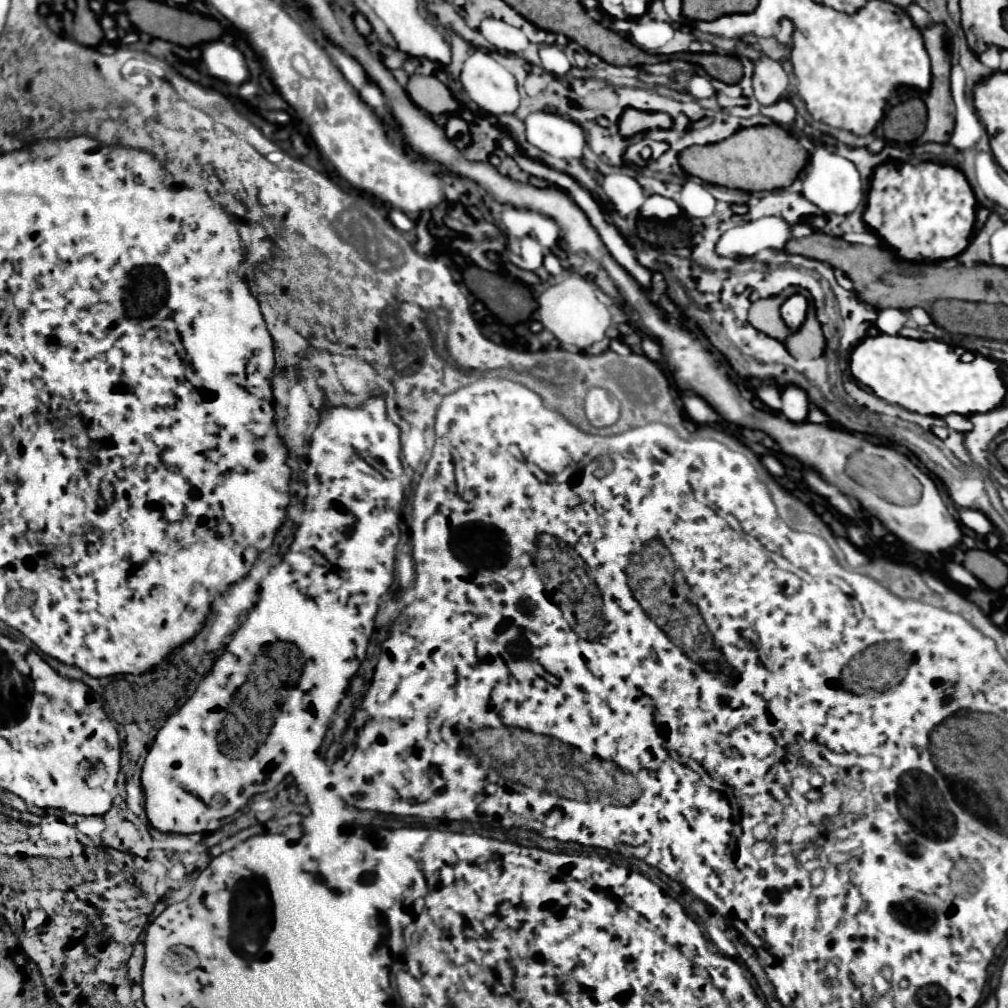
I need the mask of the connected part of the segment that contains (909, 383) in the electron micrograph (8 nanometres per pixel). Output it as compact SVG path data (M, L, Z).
M879 333L861 339L853 347L849 371L857 383L869 387L879 399L897 403L921 415L973 415L999 407L1007 393L1001 365L983 355L975 355L971 363L961 363L961 353L961 347L949 347L941 341L921 341Z

